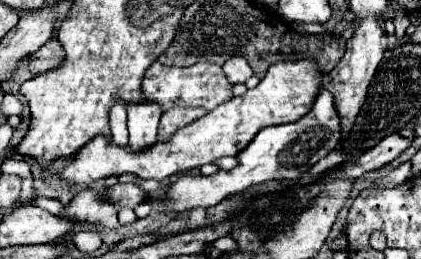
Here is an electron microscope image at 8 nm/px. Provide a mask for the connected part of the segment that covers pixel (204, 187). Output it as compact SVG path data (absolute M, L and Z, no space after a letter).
M321 89L317 101L303 119L289 125L275 125L261 129L255 139L237 153L237 165L231 171L217 171L215 175L183 175L175 183L171 183L165 191L163 203L167 213L181 213L191 209L209 209L221 203L231 193L241 193L251 185L259 185L273 179L295 179L307 173L319 159L329 155L341 141L341 125L339 115L333 105L333 95L327 89Z

